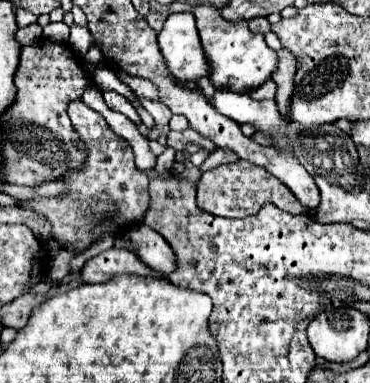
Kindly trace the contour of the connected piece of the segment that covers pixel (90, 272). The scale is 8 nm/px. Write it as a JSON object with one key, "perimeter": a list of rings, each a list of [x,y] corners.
{"perimeter":[[[110,248],[100,252],[98,256],[90,258],[82,272],[80,278],[82,282],[106,282],[118,274],[138,274],[138,276],[160,276],[152,272],[146,264],[138,262],[138,256],[132,250],[126,248]]]}

